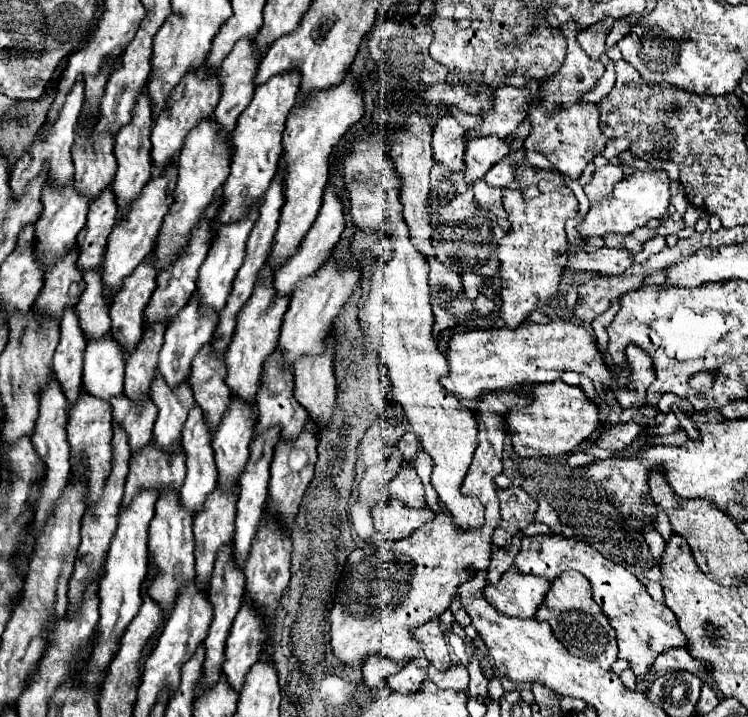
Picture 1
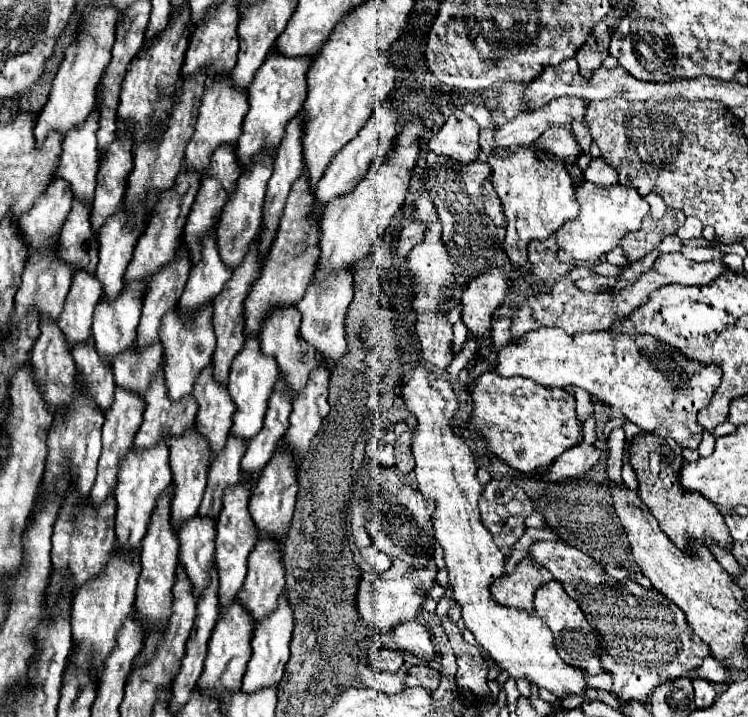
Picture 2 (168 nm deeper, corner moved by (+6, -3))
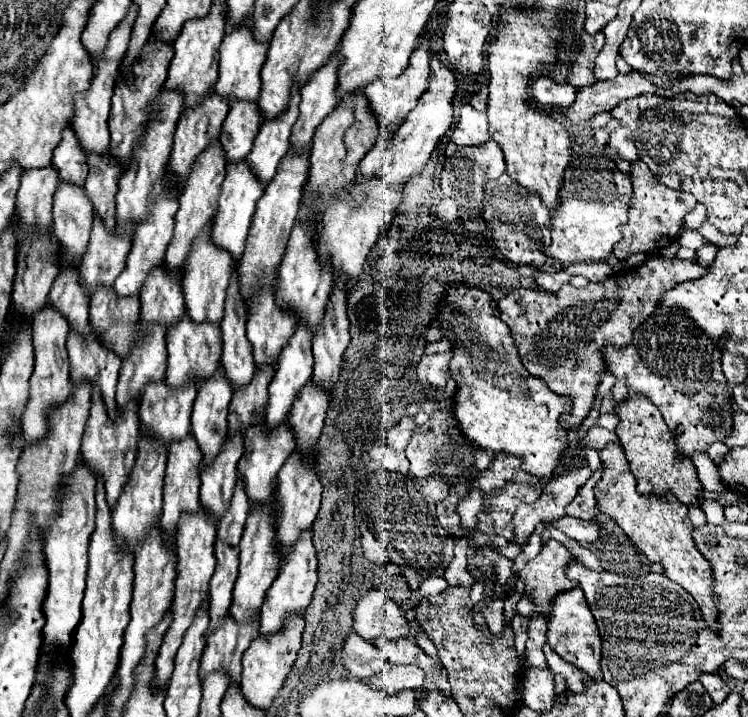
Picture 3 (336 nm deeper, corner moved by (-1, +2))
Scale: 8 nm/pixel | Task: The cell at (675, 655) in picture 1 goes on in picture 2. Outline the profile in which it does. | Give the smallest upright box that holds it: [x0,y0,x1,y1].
[694,657,730,683]

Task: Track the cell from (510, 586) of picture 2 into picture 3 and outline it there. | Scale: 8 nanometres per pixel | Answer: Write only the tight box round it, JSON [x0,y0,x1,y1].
[521,540,575,612]

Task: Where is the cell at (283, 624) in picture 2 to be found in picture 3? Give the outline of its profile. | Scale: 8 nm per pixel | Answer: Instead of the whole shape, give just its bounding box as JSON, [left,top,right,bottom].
[259,532,317,634]

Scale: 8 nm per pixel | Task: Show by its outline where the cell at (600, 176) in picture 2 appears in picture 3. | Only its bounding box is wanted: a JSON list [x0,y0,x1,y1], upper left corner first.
[605,126,637,162]

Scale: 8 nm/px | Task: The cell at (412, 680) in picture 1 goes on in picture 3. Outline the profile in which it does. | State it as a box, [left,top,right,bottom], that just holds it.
[341,632,391,680]

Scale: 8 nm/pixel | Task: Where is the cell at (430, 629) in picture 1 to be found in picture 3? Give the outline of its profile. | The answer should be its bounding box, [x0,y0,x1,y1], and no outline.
[353,590,407,642]

